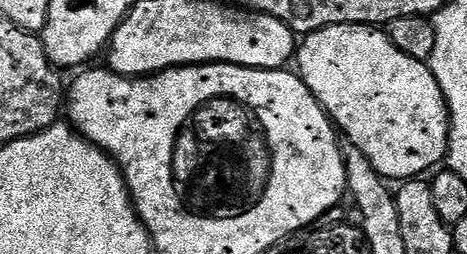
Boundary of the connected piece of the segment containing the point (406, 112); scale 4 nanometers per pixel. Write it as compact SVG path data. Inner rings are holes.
M343 23L311 31L299 40L294 63L300 66L300 80L324 106L329 119L348 134L347 142L366 153L370 165L385 180L414 179L445 162L450 130L448 101L431 66L406 57L383 30Z

